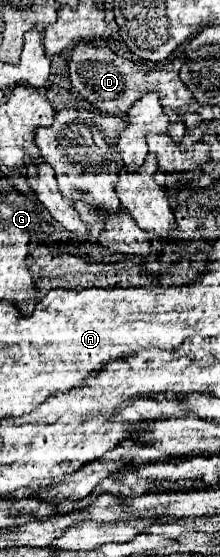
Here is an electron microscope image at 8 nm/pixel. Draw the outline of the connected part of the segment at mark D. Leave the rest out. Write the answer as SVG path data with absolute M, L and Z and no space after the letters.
M76 44L70 50L68 60L68 76L72 80L74 90L92 104L96 110L104 110L110 114L126 114L126 108L144 96L146 92L164 94L164 106L170 106L176 114L196 112L200 104L194 100L192 92L178 76L178 68L182 66L180 52L172 54L170 60L162 60L160 64L150 64L148 60L132 60L126 54L118 54L110 46L94 46L94 44Z

